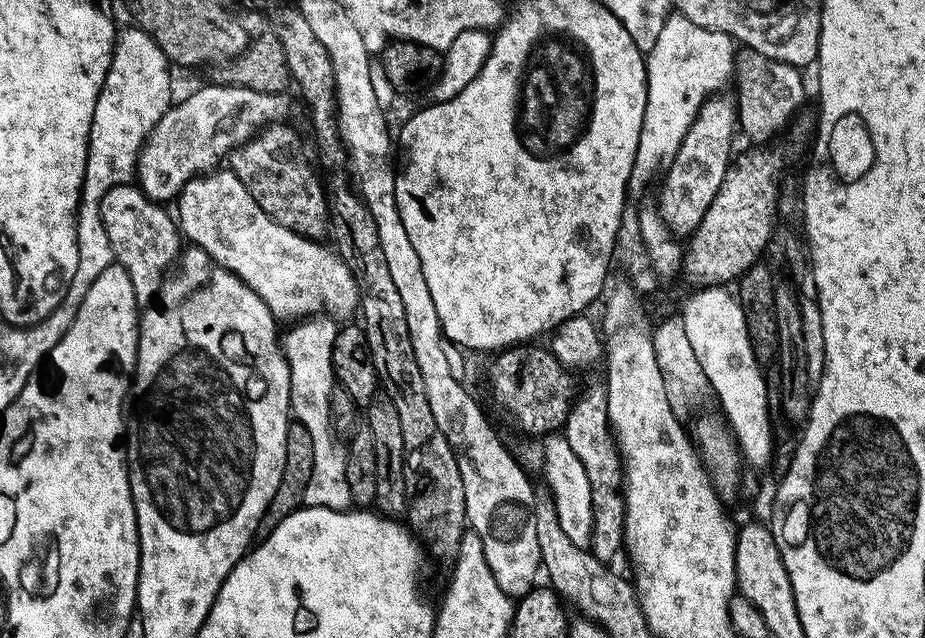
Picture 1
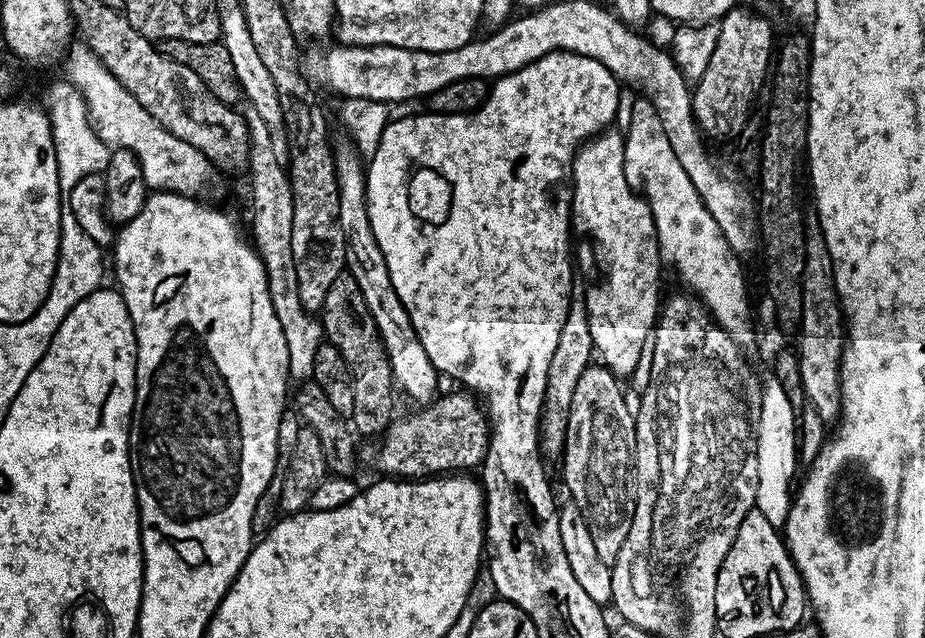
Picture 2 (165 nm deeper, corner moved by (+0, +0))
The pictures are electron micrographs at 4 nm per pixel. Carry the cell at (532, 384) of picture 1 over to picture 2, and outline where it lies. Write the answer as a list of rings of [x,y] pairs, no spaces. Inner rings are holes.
[[[456,390],[449,396],[441,395],[427,406],[417,407],[409,416],[397,415],[388,429],[379,437],[376,448],[376,468],[388,478],[428,478],[433,474],[448,474],[453,470],[476,470],[484,463],[488,452],[490,425],[485,409],[475,395]]]

